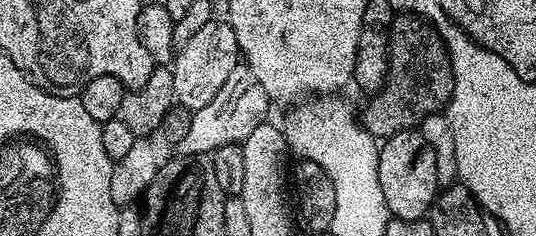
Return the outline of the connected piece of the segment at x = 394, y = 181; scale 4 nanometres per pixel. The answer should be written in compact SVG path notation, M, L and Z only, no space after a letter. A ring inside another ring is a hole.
M419 130L403 131L383 140L377 157L377 180L389 212L397 219L422 219L438 194L436 158Z

